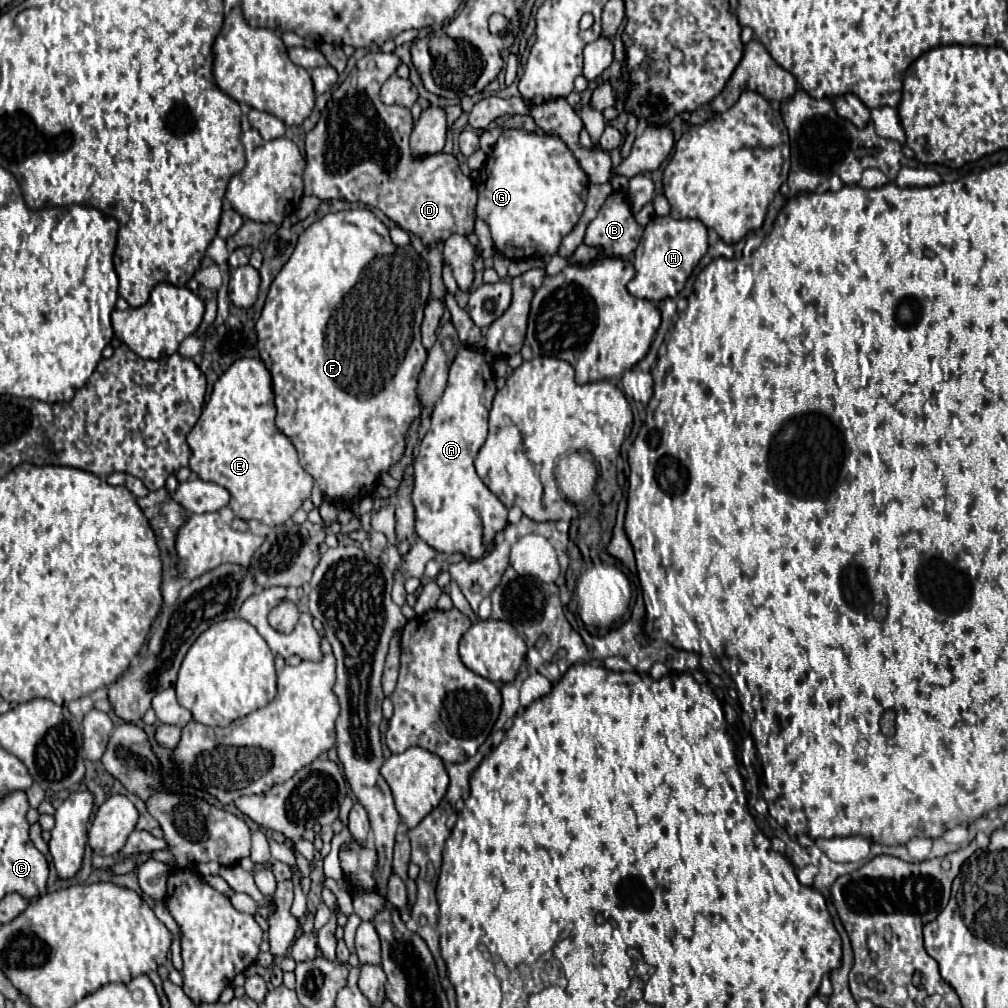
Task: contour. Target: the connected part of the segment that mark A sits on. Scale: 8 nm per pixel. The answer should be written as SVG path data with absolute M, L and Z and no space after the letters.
M463 345L449 369L447 387L433 409L431 427L425 433L419 455L413 463L415 467L415 489L413 489L413 505L415 505L415 533L435 551L443 553L461 553L471 559L479 559L485 555L495 535L507 525L507 507L489 491L489 487L479 479L473 465L473 455L487 439L487 417L497 393L493 369L483 353Z

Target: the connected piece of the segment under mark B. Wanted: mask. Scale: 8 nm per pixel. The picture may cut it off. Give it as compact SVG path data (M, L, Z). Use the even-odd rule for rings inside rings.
M613 193L589 223L585 245L601 247L605 255L627 257L641 241L643 227L635 221L625 193Z

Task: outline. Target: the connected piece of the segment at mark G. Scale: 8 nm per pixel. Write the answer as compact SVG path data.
M509 129L501 133L493 153L479 171L477 217L489 225L495 249L505 257L531 259L535 253L539 253L541 259L547 261L547 257L559 251L563 237L577 225L587 201L587 183L587 175L579 161L559 137L541 137L523 129Z

